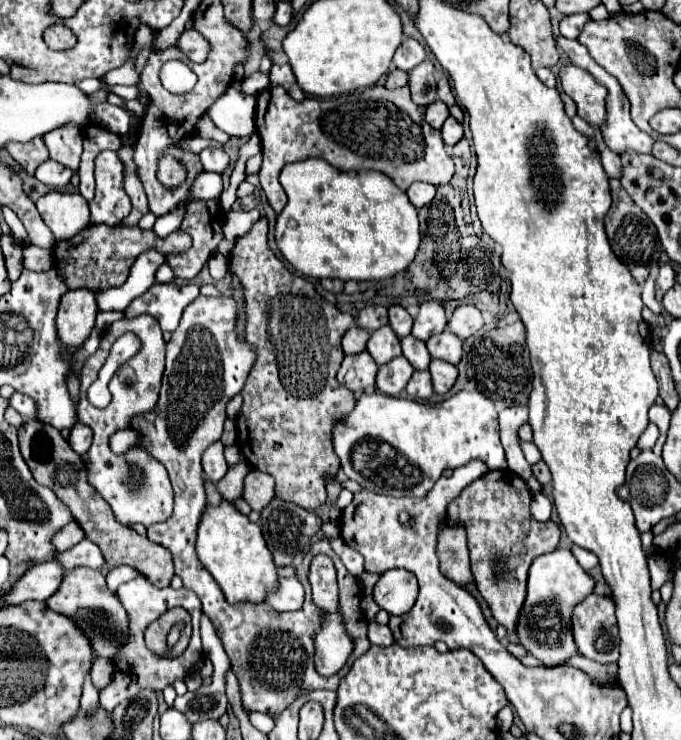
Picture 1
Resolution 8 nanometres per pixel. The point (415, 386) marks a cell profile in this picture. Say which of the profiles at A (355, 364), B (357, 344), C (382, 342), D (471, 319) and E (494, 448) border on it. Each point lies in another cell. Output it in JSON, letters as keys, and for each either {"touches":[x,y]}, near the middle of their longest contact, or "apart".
{"A":"apart","B":"apart","C":"apart","D":"apart","E":{"touches":[413,399]}}

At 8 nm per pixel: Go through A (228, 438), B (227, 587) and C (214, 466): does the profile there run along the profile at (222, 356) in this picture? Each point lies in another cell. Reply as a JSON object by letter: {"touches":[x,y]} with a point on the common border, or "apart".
{"A":{"touches":[222,428]},"B":{"touches":[204,566]},"C":{"touches":[202,454]}}

